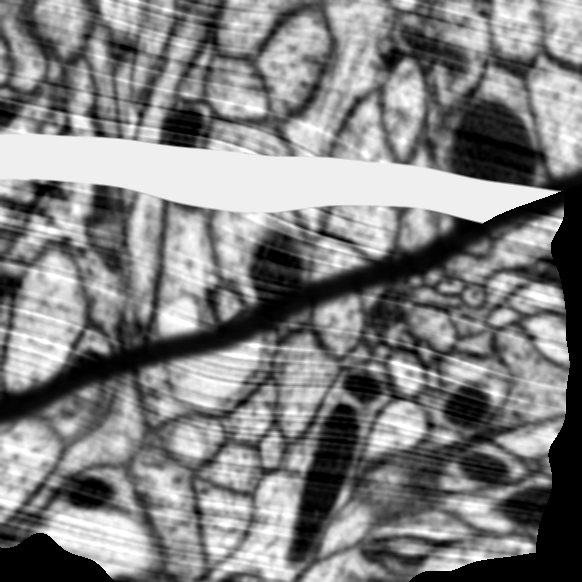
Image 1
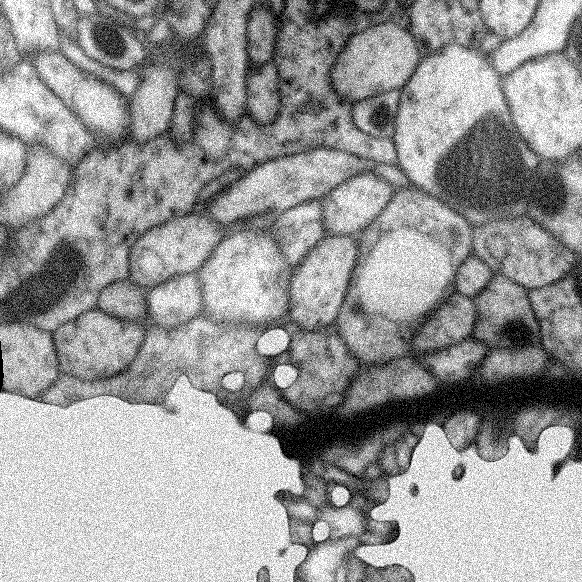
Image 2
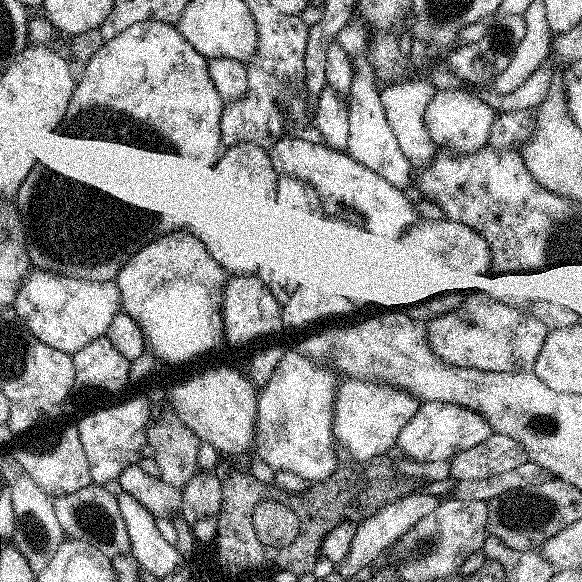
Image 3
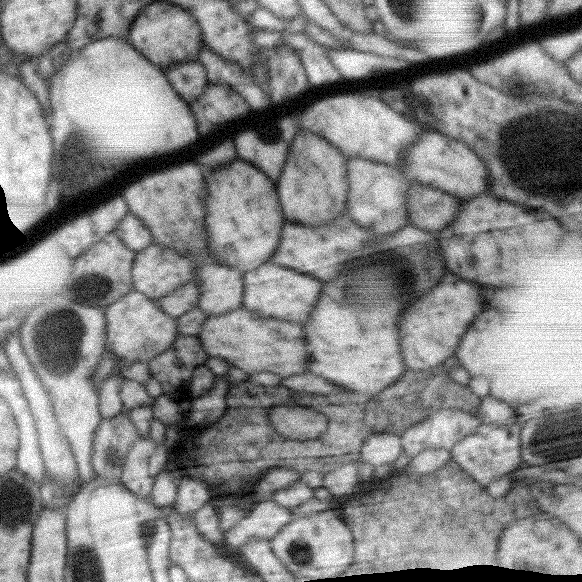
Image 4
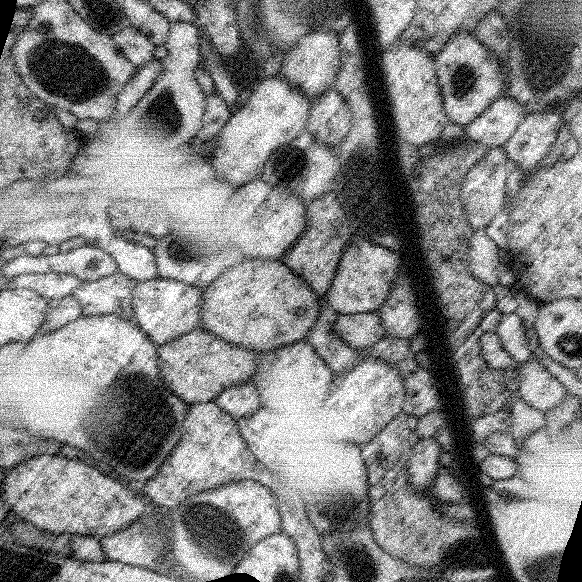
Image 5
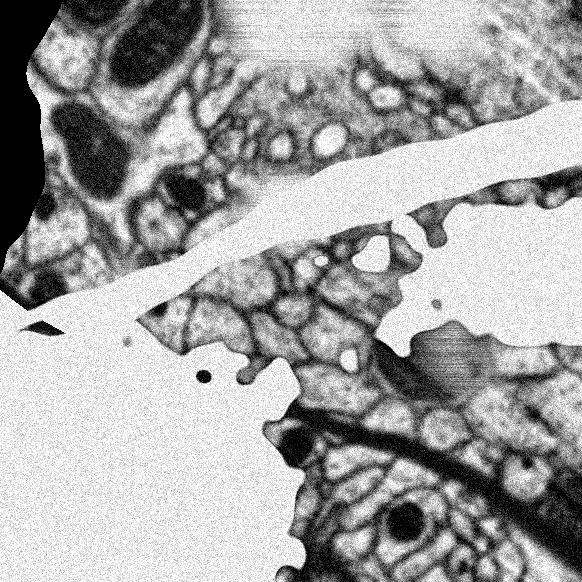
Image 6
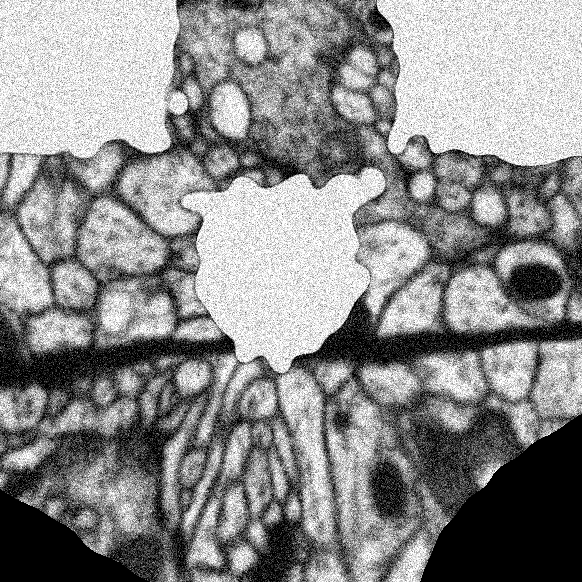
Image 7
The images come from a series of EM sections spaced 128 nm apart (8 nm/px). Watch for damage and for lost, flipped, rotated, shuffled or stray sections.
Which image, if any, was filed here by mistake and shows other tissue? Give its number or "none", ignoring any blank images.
none

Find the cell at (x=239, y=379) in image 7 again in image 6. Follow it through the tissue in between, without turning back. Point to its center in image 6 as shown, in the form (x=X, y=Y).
(x=408, y=520)

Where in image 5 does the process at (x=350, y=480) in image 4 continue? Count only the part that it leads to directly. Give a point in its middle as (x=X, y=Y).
(x=482, y=255)

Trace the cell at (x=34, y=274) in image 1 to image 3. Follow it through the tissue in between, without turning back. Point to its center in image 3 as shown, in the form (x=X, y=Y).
(x=218, y=23)

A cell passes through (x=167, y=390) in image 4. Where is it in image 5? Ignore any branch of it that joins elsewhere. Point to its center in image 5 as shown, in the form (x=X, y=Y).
(x=427, y=391)

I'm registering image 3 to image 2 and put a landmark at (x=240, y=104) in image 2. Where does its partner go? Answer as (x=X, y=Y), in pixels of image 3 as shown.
(x=351, y=94)

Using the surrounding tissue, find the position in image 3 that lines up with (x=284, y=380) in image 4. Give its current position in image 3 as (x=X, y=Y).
(x=265, y=468)

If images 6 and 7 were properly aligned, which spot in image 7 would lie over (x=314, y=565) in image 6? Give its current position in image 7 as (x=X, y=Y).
(x=135, y=478)

